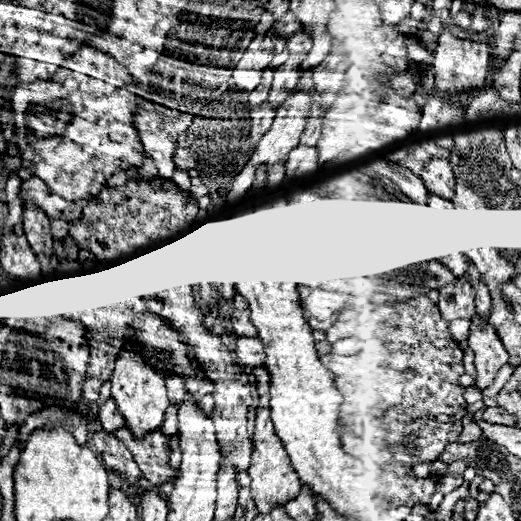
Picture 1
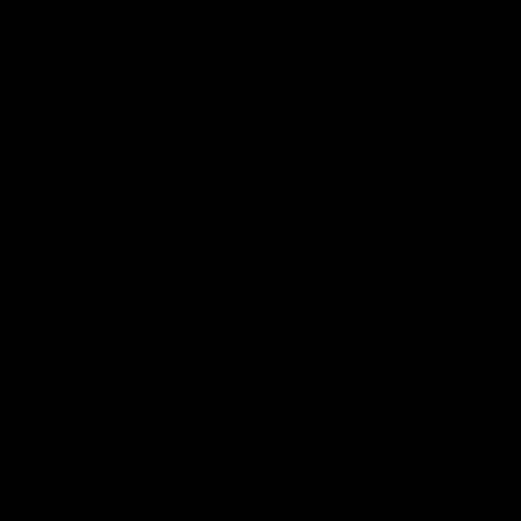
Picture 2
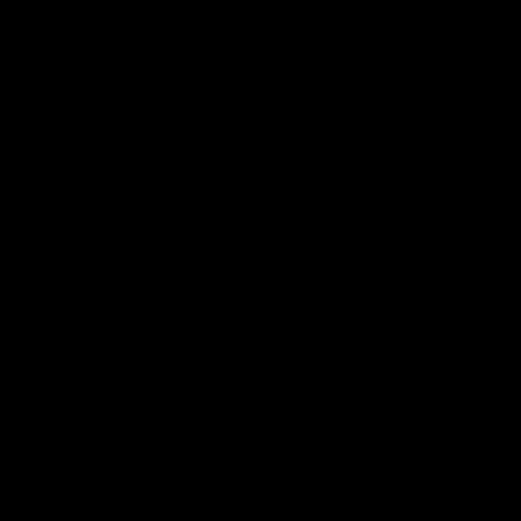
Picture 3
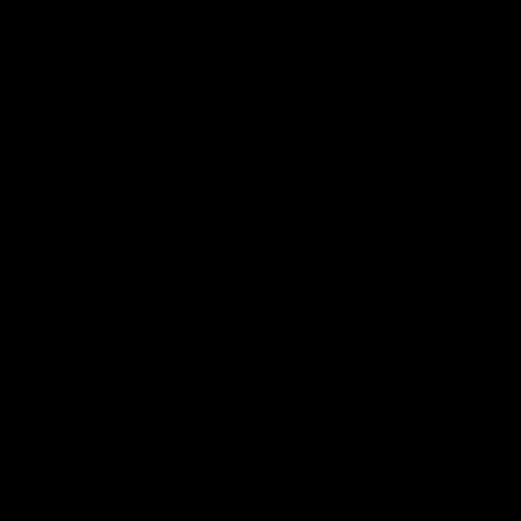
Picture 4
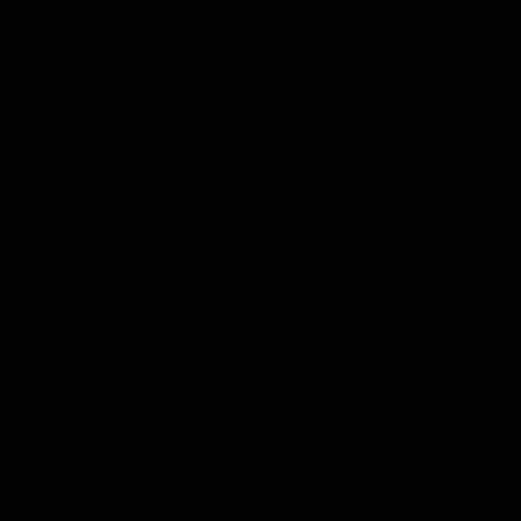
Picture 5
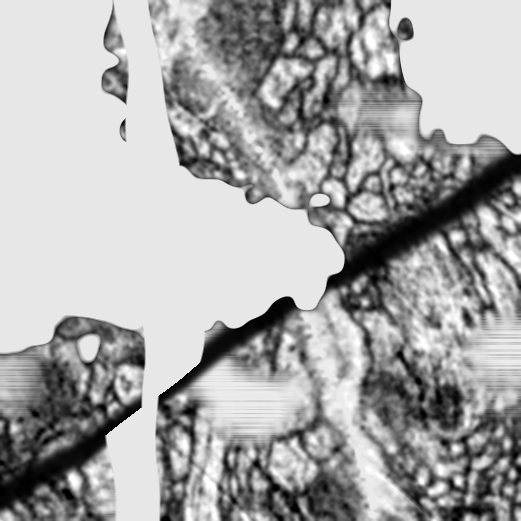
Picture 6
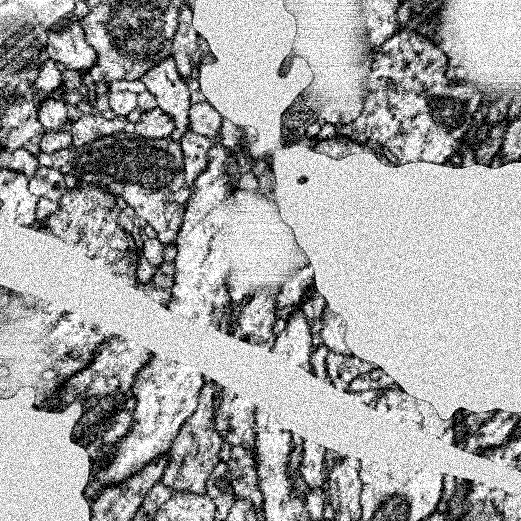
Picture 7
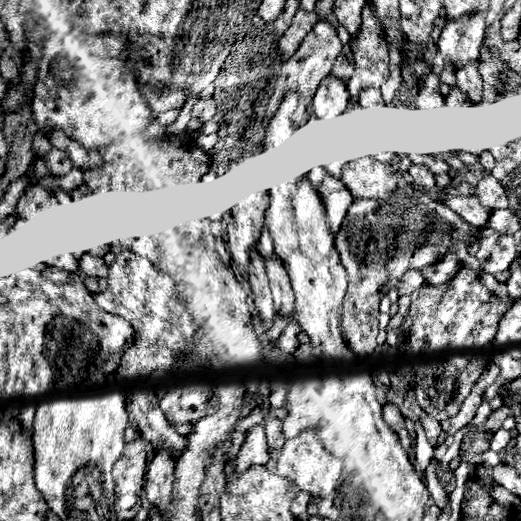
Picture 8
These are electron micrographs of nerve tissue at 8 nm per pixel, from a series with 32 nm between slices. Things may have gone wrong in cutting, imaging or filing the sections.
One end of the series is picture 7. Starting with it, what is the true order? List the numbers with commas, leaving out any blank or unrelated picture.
7, 1, 6, 8

